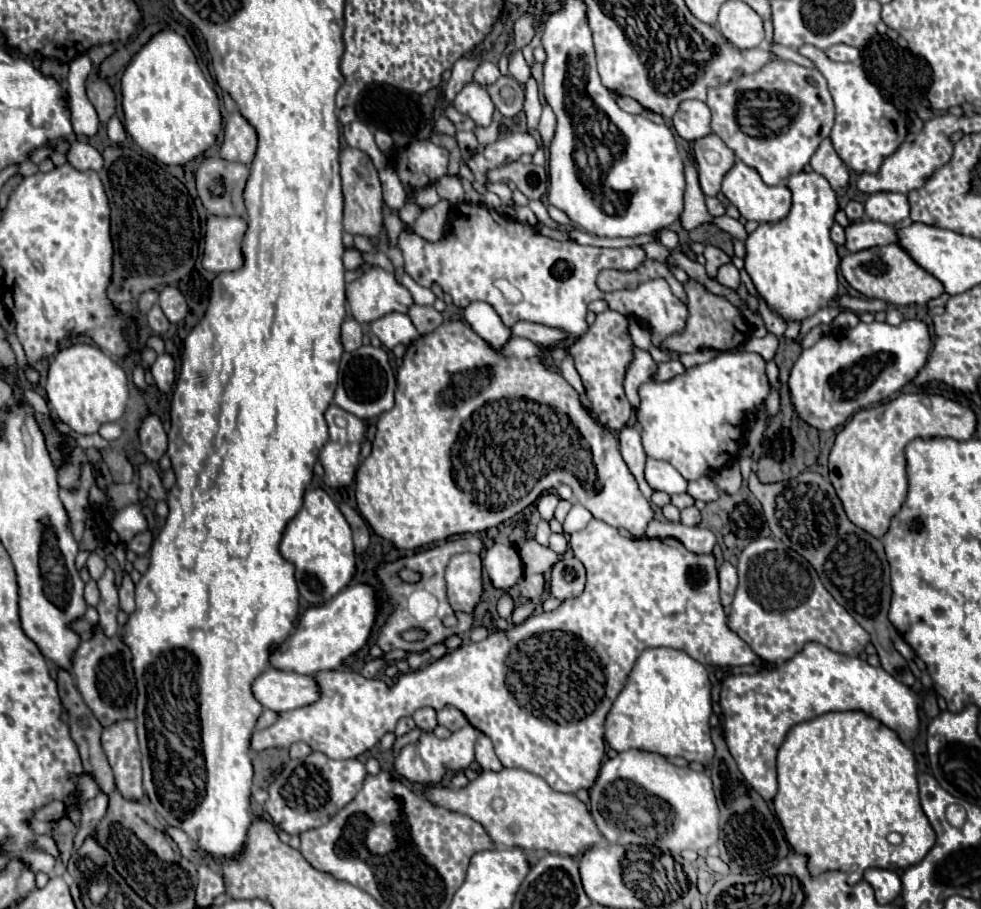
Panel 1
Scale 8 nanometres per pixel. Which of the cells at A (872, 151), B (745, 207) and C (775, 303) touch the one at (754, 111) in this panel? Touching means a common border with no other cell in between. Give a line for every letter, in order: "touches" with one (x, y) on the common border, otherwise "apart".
A: touches (833, 104)
B: touches (758, 174)
C: touches (791, 174)

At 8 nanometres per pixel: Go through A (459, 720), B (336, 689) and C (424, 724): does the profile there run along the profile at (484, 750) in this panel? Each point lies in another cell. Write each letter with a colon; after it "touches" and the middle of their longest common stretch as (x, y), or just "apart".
A: apart
B: touches (493, 748)
C: apart

